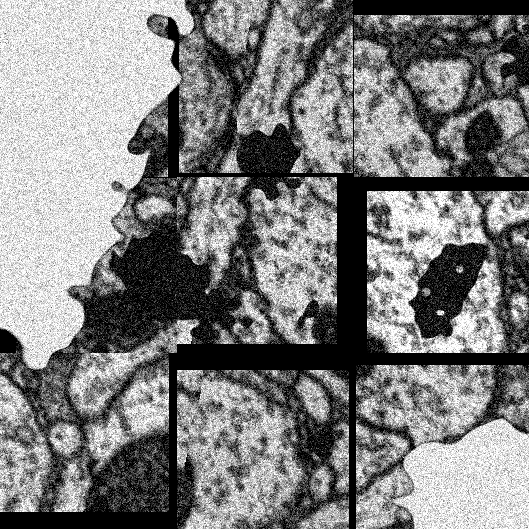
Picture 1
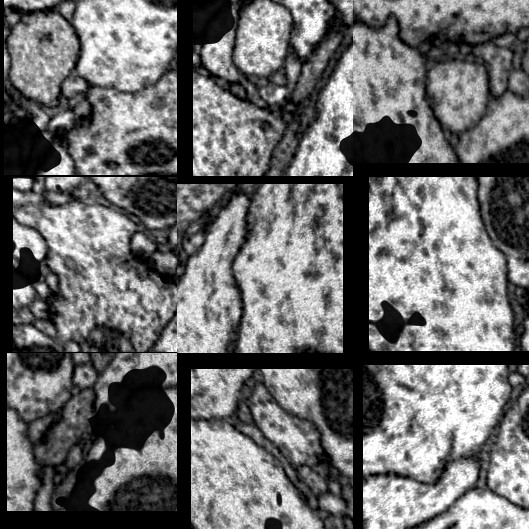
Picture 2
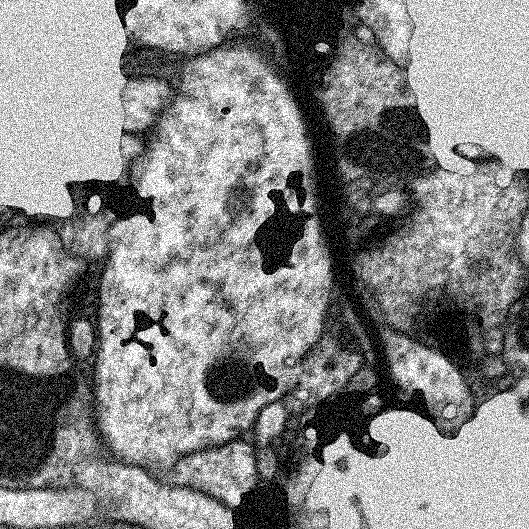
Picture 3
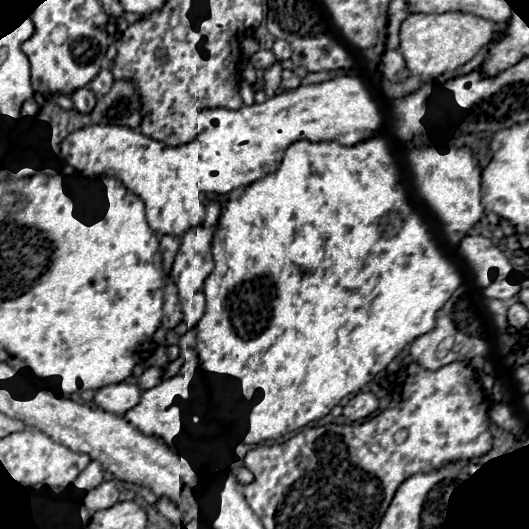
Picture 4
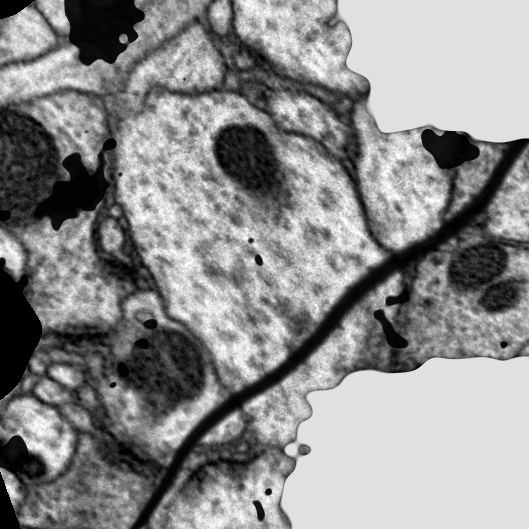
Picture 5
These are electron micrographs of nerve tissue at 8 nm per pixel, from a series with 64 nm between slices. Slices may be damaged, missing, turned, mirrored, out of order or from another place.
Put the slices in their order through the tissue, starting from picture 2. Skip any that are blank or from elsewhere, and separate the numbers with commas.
2, 5, 4, 3, 1

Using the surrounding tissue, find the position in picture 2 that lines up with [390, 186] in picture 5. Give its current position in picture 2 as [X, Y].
[205, 338]

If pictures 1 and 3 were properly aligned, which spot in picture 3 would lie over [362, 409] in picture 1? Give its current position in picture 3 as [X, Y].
[226, 435]

